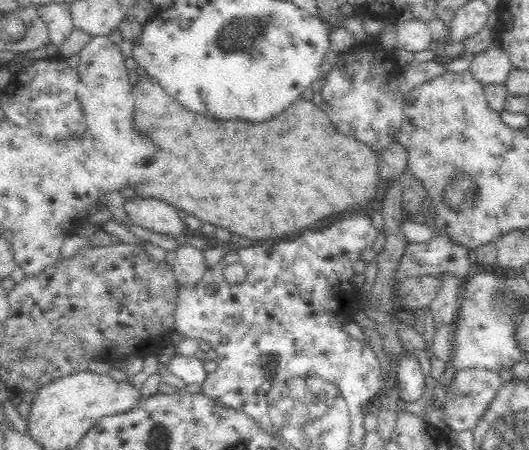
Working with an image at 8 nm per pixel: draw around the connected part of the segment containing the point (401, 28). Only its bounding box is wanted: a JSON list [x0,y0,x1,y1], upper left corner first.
[397,19,434,54]

